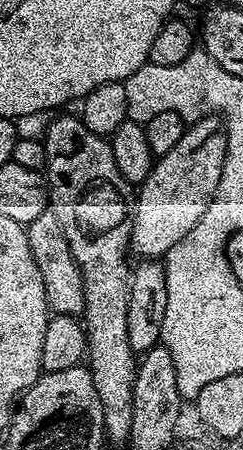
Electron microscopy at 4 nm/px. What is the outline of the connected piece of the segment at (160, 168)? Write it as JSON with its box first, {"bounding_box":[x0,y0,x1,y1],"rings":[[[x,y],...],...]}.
{"bounding_box":[129,115,227,259],"rings":[[[217,115],[201,117],[198,121],[192,122],[186,128],[183,139],[167,151],[167,155],[156,158],[153,169],[147,175],[145,181],[140,182],[139,188],[135,193],[133,202],[133,234],[129,236],[129,243],[134,254],[141,259],[161,259],[166,253],[203,219],[203,211],[211,203],[215,191],[219,187],[219,179],[223,175],[223,163],[227,155],[227,135],[222,118]]]}

